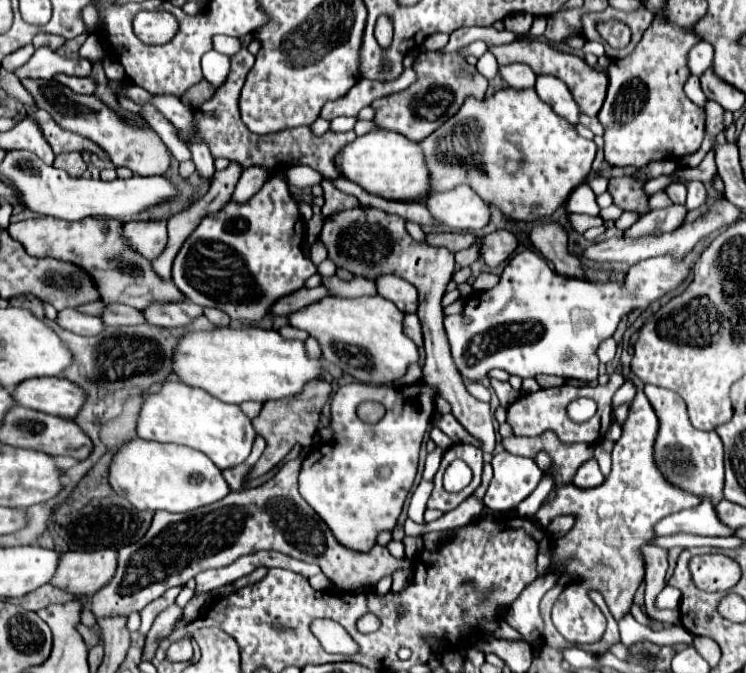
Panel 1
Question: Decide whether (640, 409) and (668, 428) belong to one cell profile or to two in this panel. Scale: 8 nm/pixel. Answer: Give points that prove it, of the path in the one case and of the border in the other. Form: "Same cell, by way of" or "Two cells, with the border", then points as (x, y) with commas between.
Two cells, with the border (644, 390), (659, 419), (658, 437), (656, 437), (654, 443), (654, 459), (658, 469), (671, 484), (702, 499)

